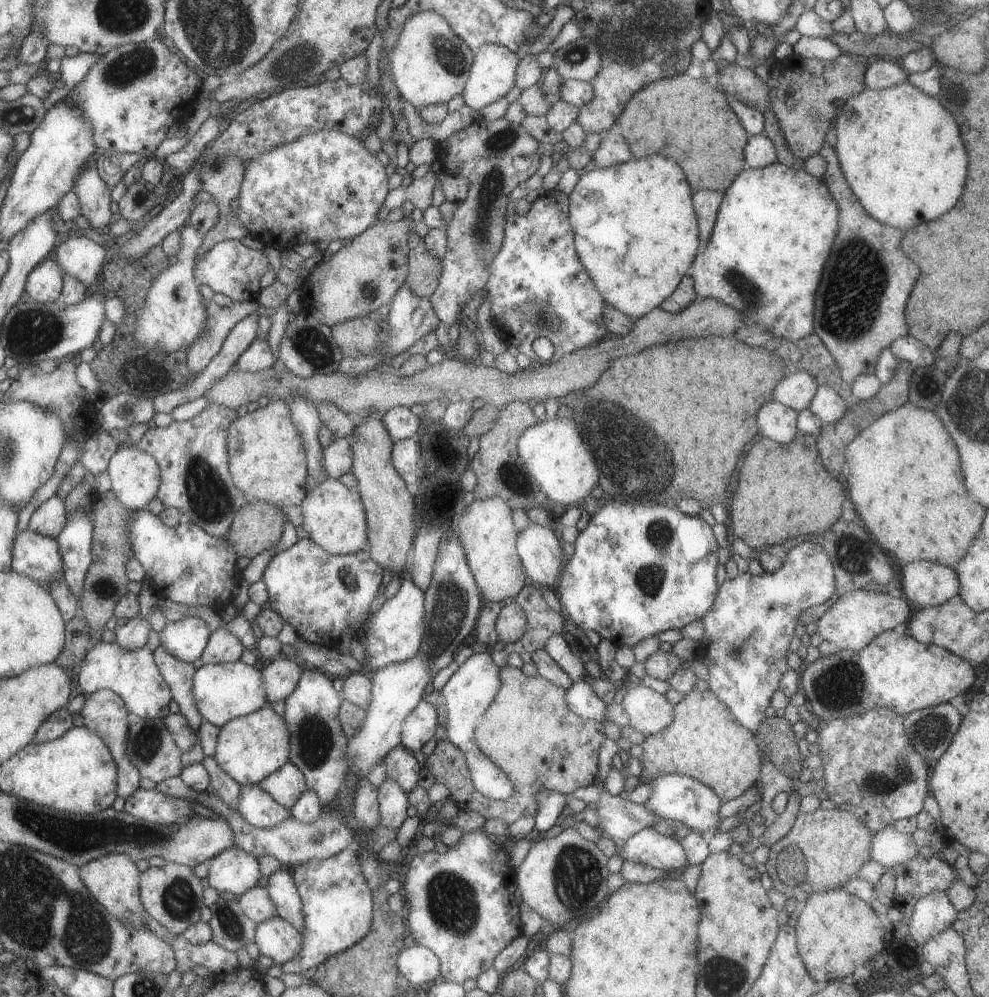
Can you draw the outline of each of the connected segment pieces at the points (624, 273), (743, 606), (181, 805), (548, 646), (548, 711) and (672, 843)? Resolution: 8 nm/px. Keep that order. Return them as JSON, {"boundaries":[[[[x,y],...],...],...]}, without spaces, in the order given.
{"boundaries":[[[[651,155],[602,169],[595,167],[578,178],[568,197],[575,252],[604,302],[633,319],[659,307],[677,288],[701,246],[692,190],[677,163]]],[[[803,541],[798,545],[793,546],[789,549],[789,552],[785,555],[785,560],[781,565],[779,570],[776,570],[772,573],[763,572],[760,576],[751,575],[748,571],[745,573],[737,573],[737,576],[732,579],[725,579],[719,586],[716,597],[714,598],[713,604],[709,607],[709,610],[705,612],[702,620],[703,625],[703,638],[701,640],[701,657],[703,660],[707,660],[705,668],[707,669],[708,679],[705,681],[707,688],[715,694],[715,696],[725,704],[725,708],[733,715],[733,718],[741,724],[743,728],[746,728],[749,732],[755,732],[755,728],[761,724],[761,720],[765,718],[765,708],[769,706],[769,700],[771,700],[771,694],[778,690],[779,680],[781,680],[781,674],[785,670],[789,669],[785,659],[789,650],[789,640],[793,638],[793,630],[795,630],[795,625],[799,623],[799,614],[802,610],[809,608],[813,605],[819,605],[822,602],[825,602],[833,594],[836,584],[834,579],[833,565],[829,560],[829,557],[825,554],[825,551],[822,549],[822,546],[815,544],[811,541]]],[[[137,787],[133,794],[124,798],[124,811],[136,819],[146,820],[155,824],[181,824],[184,822],[184,819],[195,814],[191,809],[190,802],[195,801],[165,796],[164,794],[157,792],[155,789],[147,790]]],[[[559,633],[552,634],[545,641],[543,650],[557,663],[557,666],[567,674],[573,683],[579,679],[585,679],[587,673],[583,669],[584,662],[571,652],[570,646]]],[[[509,665],[499,669],[499,676],[499,690],[474,728],[474,741],[477,748],[507,775],[514,786],[514,793],[505,800],[494,801],[476,790],[471,790],[473,783],[469,780],[469,775],[443,776],[443,780],[439,780],[437,776],[434,782],[447,788],[448,797],[454,801],[459,811],[477,813],[484,819],[499,818],[508,826],[520,816],[536,813],[535,795],[540,790],[549,789],[568,794],[576,788],[593,784],[597,780],[597,753],[606,737],[600,722],[581,718],[569,710],[564,701],[565,690],[546,678],[527,676],[520,668]]],[[[653,827],[632,834],[617,853],[623,861],[641,863],[677,876],[689,865],[683,847],[675,839],[657,833]]]]}

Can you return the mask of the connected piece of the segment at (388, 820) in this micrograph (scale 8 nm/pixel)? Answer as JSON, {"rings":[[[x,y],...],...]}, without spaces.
{"rings":[[[387,776],[378,787],[379,825],[397,832],[407,818],[405,810],[410,804],[406,795],[406,792]]]}

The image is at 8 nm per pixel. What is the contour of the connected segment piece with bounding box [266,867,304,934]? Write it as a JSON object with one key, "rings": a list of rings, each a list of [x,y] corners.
{"rings":[[[281,867],[268,877],[266,890],[276,908],[276,914],[290,922],[301,934],[304,931],[302,904],[290,870]]]}

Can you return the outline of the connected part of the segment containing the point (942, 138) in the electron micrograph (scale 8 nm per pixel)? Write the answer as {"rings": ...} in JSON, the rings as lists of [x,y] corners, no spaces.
{"rings":[[[907,79],[899,84],[894,84],[889,88],[881,90],[865,88],[843,102],[843,106],[839,108],[839,116],[836,116],[832,124],[836,130],[836,145],[834,151],[836,152],[841,172],[849,188],[853,191],[854,196],[857,197],[861,206],[865,209],[865,212],[877,222],[881,222],[881,224],[904,232],[907,229],[920,225],[922,222],[929,222],[933,220],[933,218],[945,214],[947,210],[951,210],[951,208],[957,204],[957,198],[961,196],[963,184],[965,184],[967,154],[965,154],[961,136],[959,136],[959,128],[957,128],[953,116],[951,116],[949,111],[938,101],[937,96],[932,97],[930,94],[923,92],[919,87],[913,86]]]}

